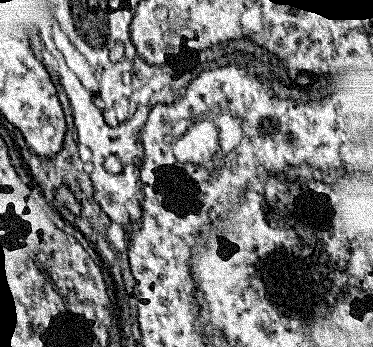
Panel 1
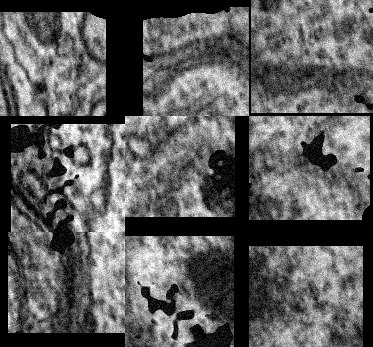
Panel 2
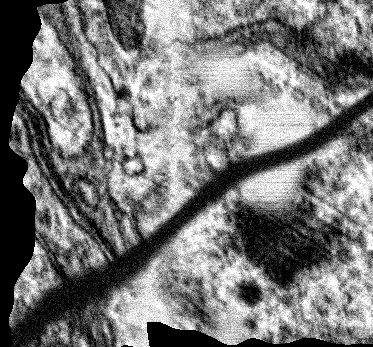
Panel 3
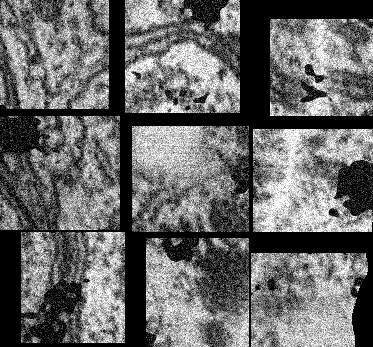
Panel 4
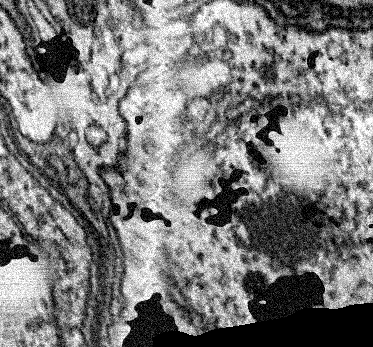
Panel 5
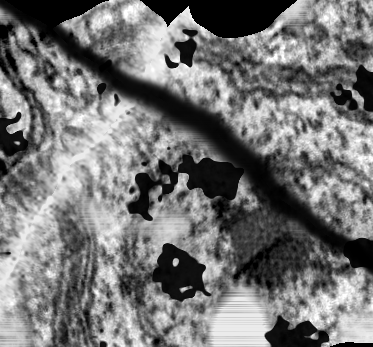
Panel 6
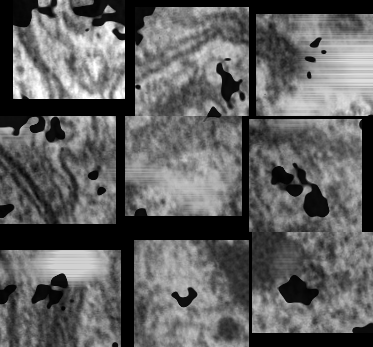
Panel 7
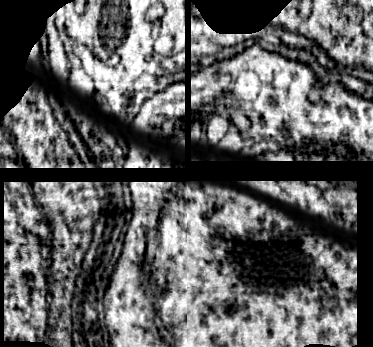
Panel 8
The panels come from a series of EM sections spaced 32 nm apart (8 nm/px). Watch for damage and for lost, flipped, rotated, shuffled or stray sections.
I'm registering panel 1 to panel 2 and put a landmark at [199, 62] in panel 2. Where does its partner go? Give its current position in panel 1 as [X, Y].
[214, 64]

